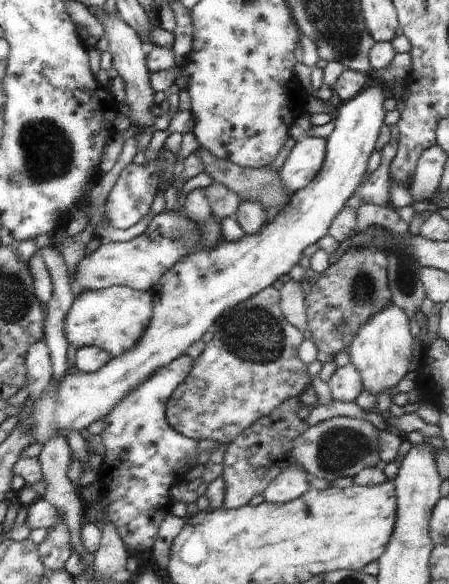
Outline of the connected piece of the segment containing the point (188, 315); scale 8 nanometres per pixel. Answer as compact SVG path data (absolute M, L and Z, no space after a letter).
M376 79L368 88L364 89L354 99L348 100L337 106L334 112L332 134L326 139L326 153L322 169L308 186L291 194L289 204L282 210L273 222L267 222L260 233L245 235L237 242L223 242L221 246L210 251L197 251L180 260L159 280L153 288L151 297L152 318L144 334L140 336L136 344L114 358L110 358L100 370L96 372L80 372L72 367L58 380L57 384L52 380L44 390L44 396L34 404L32 412L32 436L34 443L46 444L52 436L66 436L72 432L81 433L84 428L96 421L102 421L124 396L128 396L132 390L140 388L148 378L156 376L160 368L166 368L174 362L177 356L184 356L188 348L198 342L204 333L213 329L214 322L220 318L222 312L234 308L236 304L256 296L260 290L271 287L278 279L287 278L288 272L302 258L302 253L308 246L318 243L323 237L328 236L328 230L332 220L345 208L350 196L361 186L366 178L369 157L375 150L375 144L385 120L384 100L386 93Z

